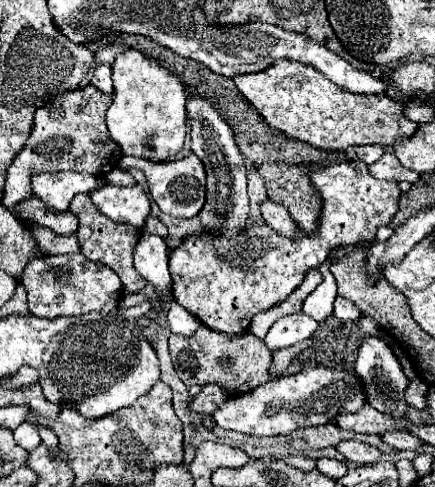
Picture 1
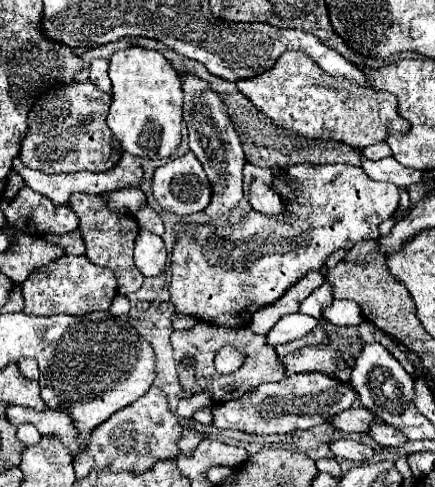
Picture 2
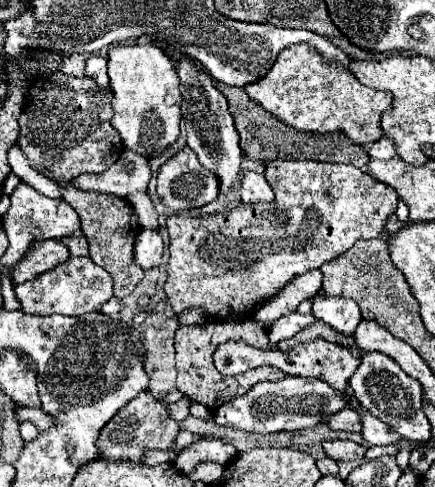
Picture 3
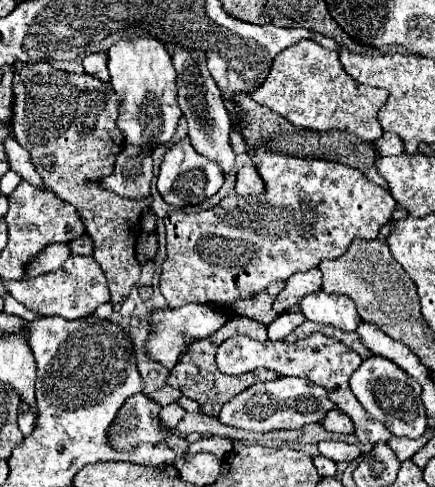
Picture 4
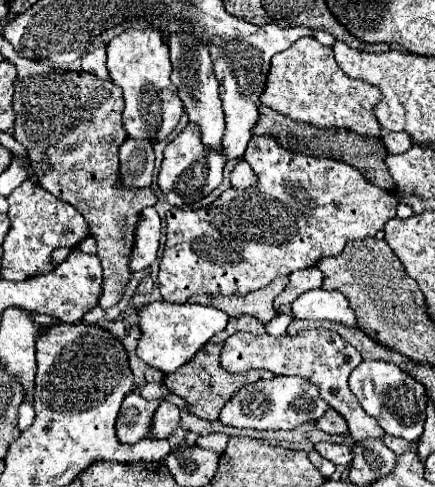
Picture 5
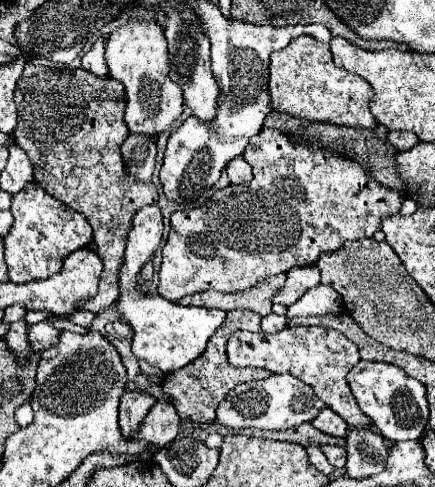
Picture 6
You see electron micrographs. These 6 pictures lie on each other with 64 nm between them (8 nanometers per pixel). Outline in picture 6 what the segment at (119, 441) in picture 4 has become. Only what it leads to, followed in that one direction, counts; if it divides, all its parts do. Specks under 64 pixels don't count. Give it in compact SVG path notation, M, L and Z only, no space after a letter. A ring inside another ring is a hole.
M126 390L120 396L120 428L122 428L124 438L140 426L142 418L150 412L154 404L156 404L154 396L140 394L136 390Z

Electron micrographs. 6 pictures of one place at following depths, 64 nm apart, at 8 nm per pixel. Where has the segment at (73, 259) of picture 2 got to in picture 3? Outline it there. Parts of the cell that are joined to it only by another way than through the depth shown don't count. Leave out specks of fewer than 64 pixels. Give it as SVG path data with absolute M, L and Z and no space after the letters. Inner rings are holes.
M70 256L64 264L56 266L50 272L40 274L30 282L14 284L14 294L26 314L82 316L88 312L96 312L104 302L112 298L112 278L102 266L96 266L90 260L90 256L84 256L84 258Z

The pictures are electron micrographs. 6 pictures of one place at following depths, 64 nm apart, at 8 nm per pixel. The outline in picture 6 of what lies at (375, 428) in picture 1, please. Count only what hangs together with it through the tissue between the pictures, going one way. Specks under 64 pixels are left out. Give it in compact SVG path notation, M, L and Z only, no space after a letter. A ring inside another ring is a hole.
M322 408L320 414L312 420L312 426L330 436L346 436L346 432L348 432L348 424L330 408Z

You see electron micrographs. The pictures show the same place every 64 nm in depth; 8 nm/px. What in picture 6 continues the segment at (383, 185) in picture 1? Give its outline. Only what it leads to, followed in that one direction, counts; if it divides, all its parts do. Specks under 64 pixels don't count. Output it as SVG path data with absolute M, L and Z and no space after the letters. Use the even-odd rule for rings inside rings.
M264 128L252 136L242 156L252 166L252 180L248 184L226 186L216 190L202 206L172 214L168 242L162 250L162 268L158 272L158 294L162 298L178 302L182 296L204 290L240 292L268 276L288 272L296 266L310 266L324 252L338 250L346 240L370 238L380 230L382 216L398 214L404 202L400 192L378 184L358 162L320 148L310 140L294 140L280 130Z

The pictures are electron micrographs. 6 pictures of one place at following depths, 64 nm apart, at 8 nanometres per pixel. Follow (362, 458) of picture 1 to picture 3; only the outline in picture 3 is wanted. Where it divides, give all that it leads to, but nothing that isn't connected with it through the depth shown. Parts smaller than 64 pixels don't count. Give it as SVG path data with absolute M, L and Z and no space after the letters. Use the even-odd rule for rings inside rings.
M334 440L334 442L324 442L322 444L324 452L328 458L340 462L340 460L360 460L364 458L364 452L366 452L366 446L360 446L356 442L350 442L350 440Z

